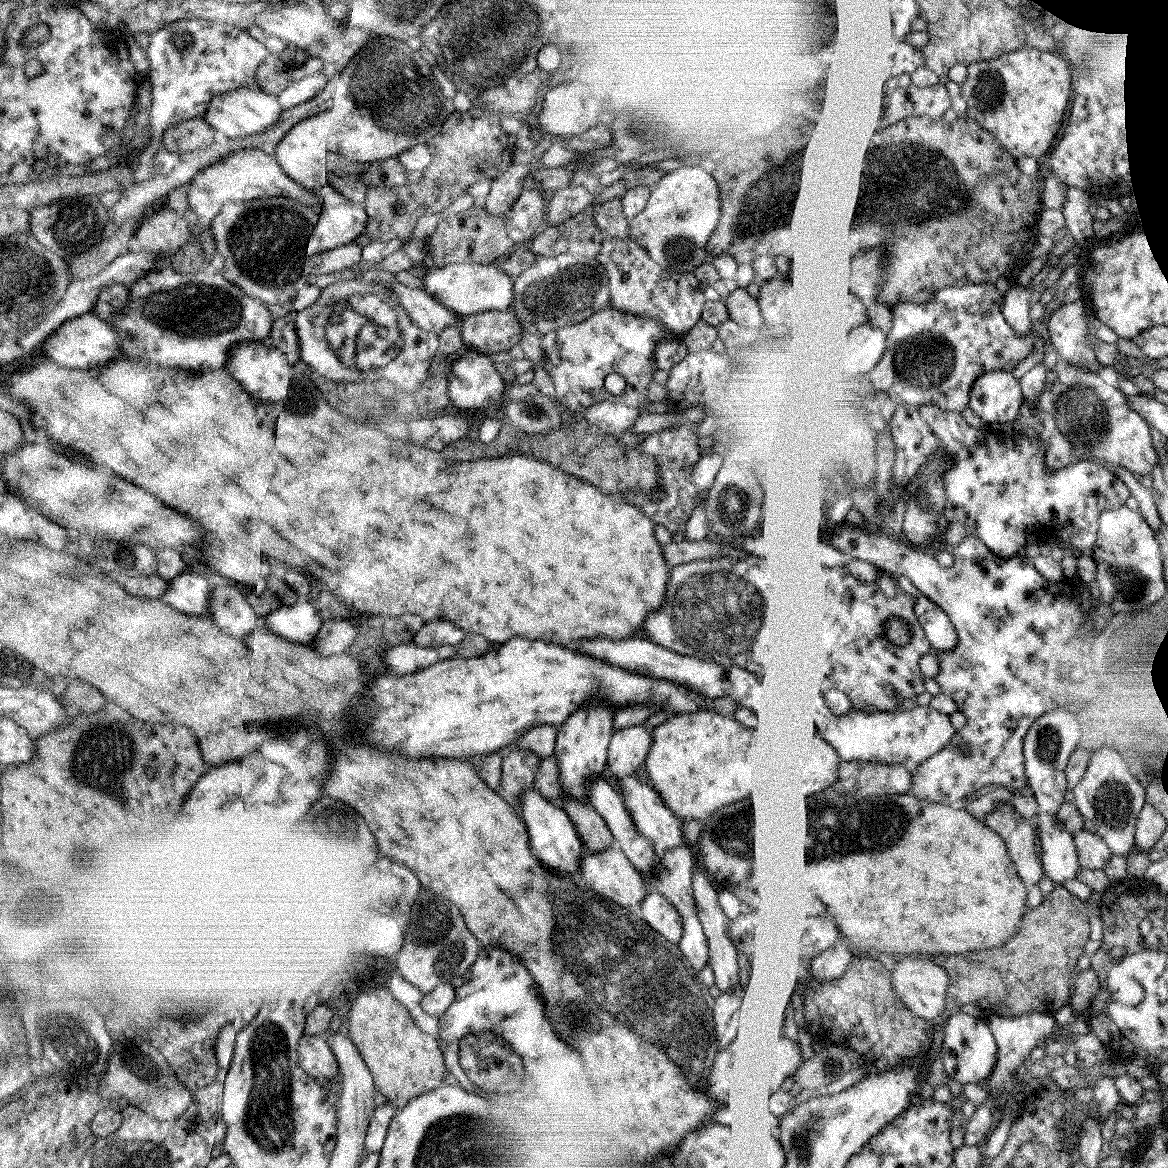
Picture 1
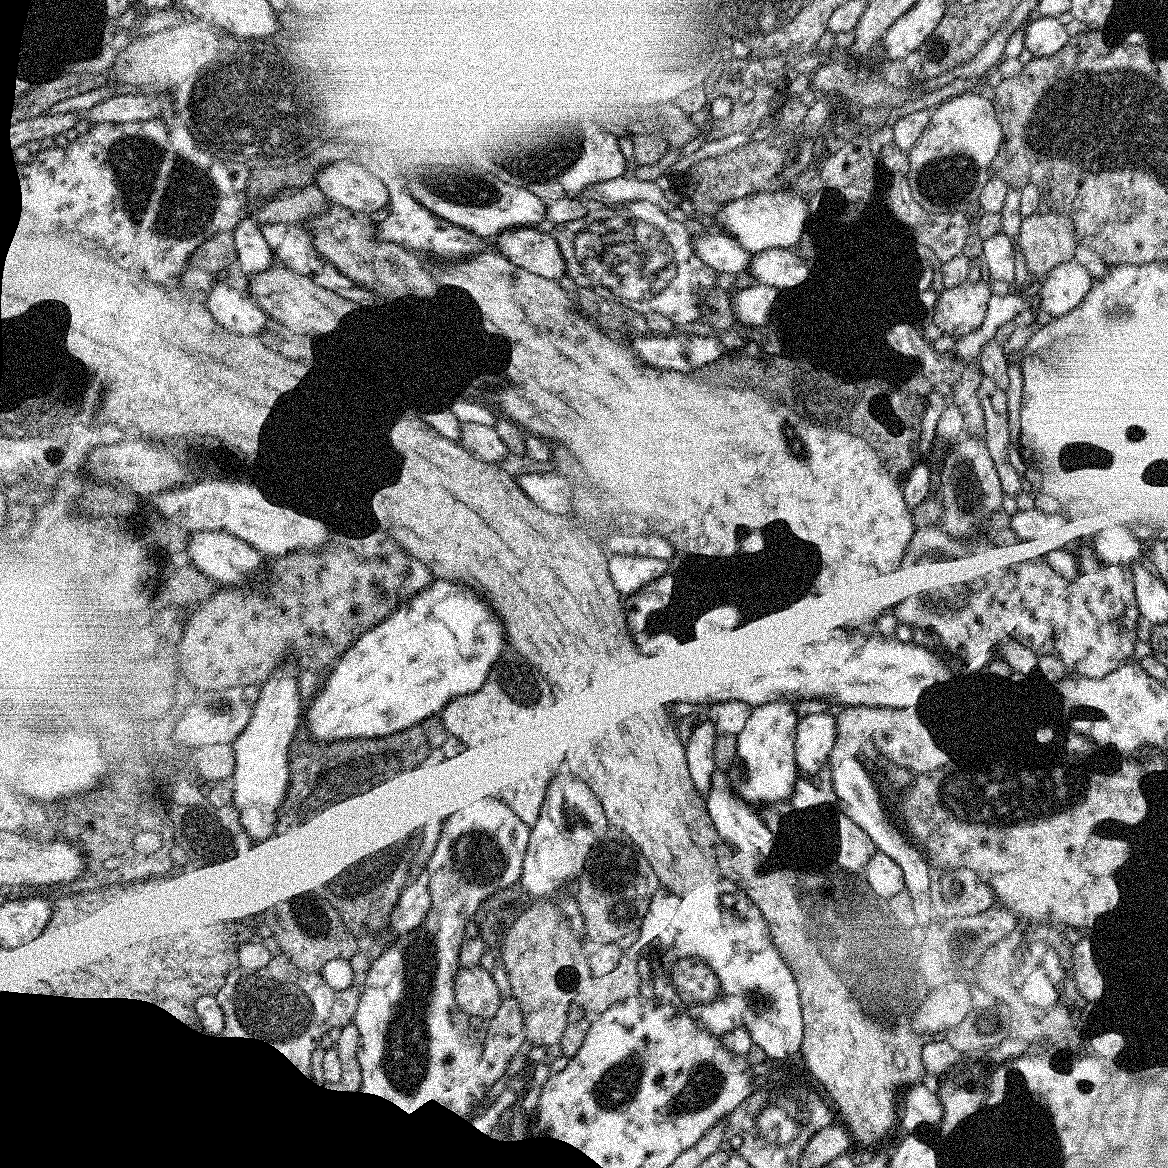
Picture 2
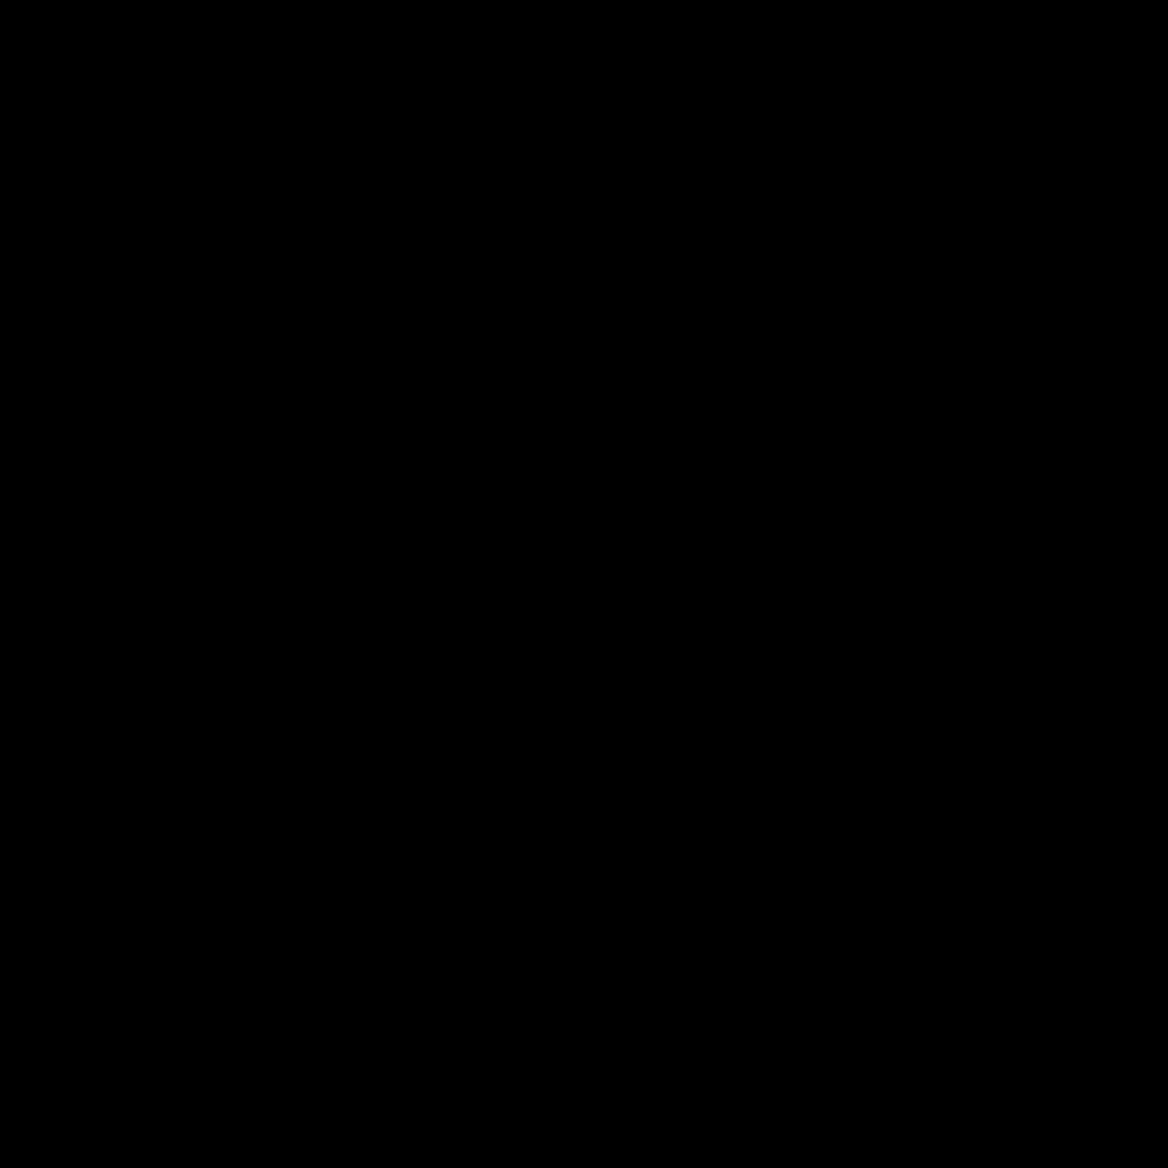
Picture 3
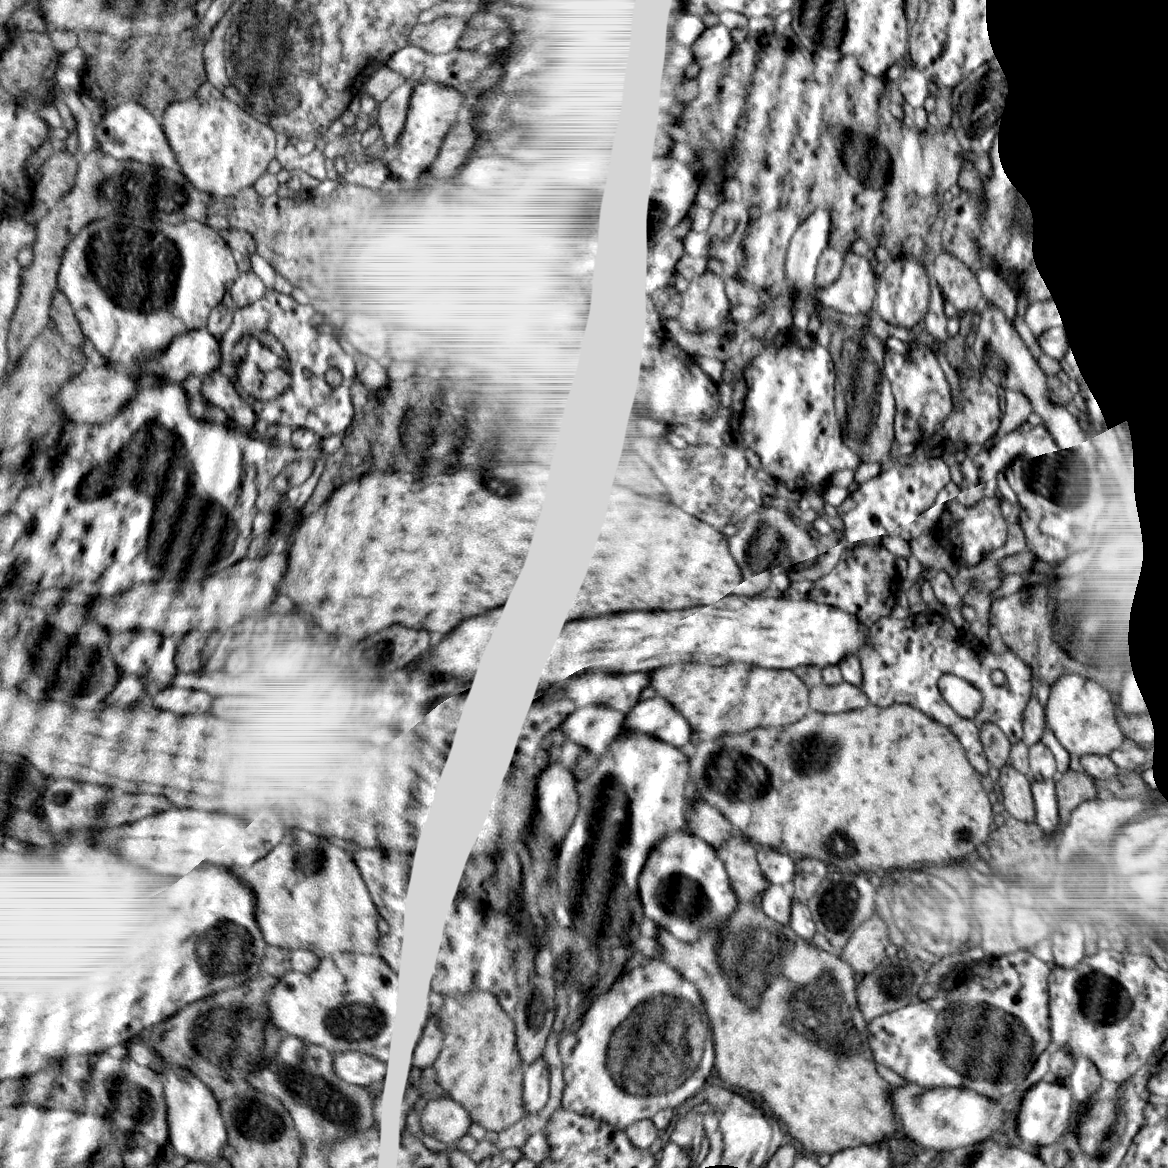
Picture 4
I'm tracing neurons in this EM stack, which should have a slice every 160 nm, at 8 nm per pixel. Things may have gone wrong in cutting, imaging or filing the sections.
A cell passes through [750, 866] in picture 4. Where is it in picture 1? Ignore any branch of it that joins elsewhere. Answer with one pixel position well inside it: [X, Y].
[613, 876]

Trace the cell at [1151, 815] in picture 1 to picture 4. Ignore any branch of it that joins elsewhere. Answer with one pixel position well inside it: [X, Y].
[1144, 729]

